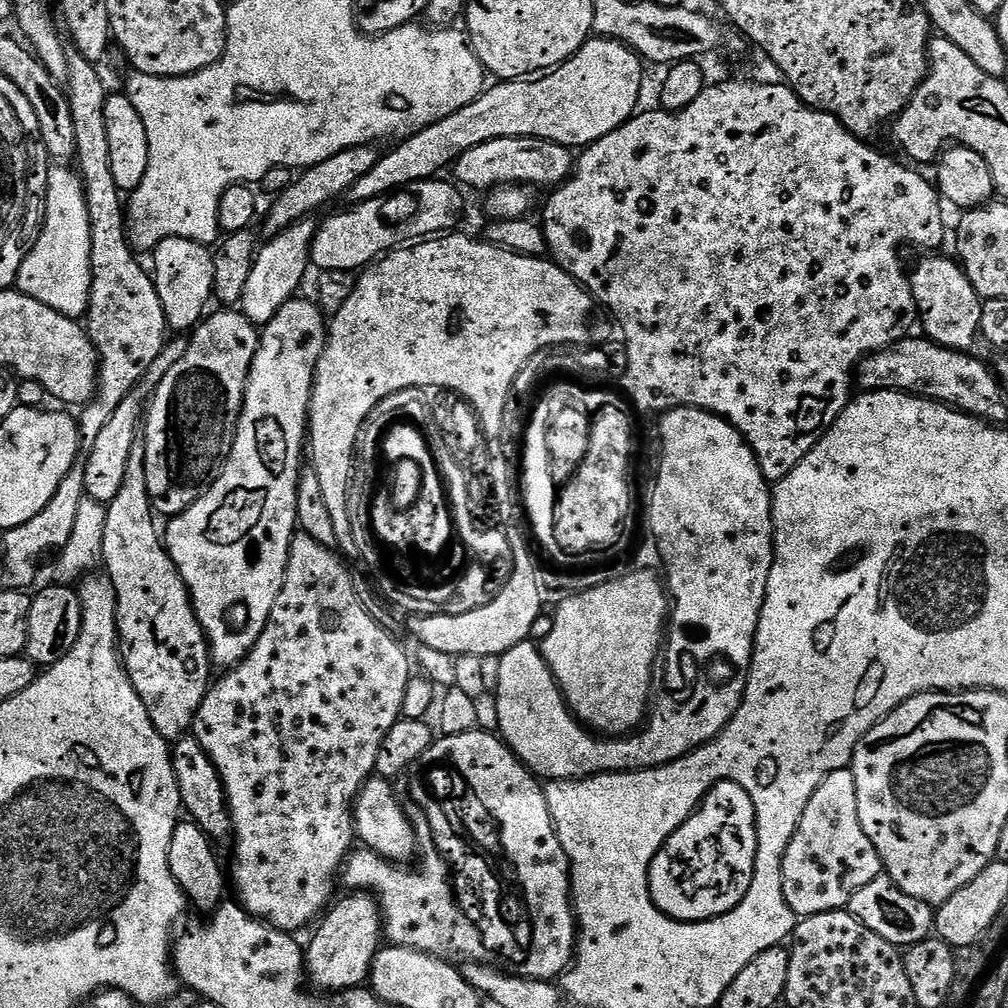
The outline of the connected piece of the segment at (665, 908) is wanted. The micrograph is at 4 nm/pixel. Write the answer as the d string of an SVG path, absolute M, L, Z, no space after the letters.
M723 780L705 794L692 817L666 841L662 850L658 850L648 871L648 891L652 893L652 901L657 908L672 920L713 920L730 914L730 910L734 910L742 902L742 898L750 890L757 858L758 834L754 802L750 802L750 794L746 794L742 786Z

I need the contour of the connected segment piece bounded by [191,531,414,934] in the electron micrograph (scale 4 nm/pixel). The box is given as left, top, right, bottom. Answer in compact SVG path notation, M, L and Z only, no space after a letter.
M297 531L292 537L292 552L288 556L288 569L284 575L282 590L278 598L274 598L274 610L270 610L268 624L244 661L224 674L217 684L215 681L209 687L191 727L197 742L214 762L224 783L228 813L232 815L232 836L234 841L236 840L236 861L232 864L232 872L230 868L230 880L231 883L232 880L236 883L236 892L240 895L238 903L257 920L265 921L273 928L289 934L299 933L299 928L306 927L312 919L315 921L333 903L332 891L335 890L336 884L338 888L338 877L354 848L352 840L354 844L357 839L354 819L356 797L365 782L375 773L378 750L386 734L390 734L390 726L402 719L402 698L406 698L406 686L414 675L414 669L404 653L403 646L388 633L389 629L385 625L379 624L369 614L366 606L362 606L352 585L353 573L348 573L343 562L345 563L333 549L322 546L322 542L314 542L314 538L310 538L307 532Z

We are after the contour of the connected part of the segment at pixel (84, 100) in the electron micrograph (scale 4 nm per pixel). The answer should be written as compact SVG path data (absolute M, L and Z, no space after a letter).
M75 46L65 47L64 57L68 63L66 91L70 114L74 118L74 164L84 182L84 197L90 218L92 293L89 294L86 331L96 347L98 387L96 395L83 405L81 412L84 413L78 416L81 441L90 446L94 438L102 434L102 426L114 418L114 410L122 406L126 394L130 394L148 373L148 367L154 358L158 358L169 339L170 327L155 279L132 253L133 245L126 227L126 204L110 170L110 145L106 139L104 109L106 91L104 80L100 77L101 69L93 66Z

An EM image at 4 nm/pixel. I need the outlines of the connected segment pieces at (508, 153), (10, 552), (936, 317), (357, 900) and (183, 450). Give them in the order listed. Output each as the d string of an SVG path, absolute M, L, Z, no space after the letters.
M503 136L490 142L482 142L466 150L456 159L454 165L455 179L468 188L491 190L503 188L505 184L523 184L533 189L555 189L564 183L574 171L573 149L558 142L529 136Z
M74 466L62 478L54 498L50 498L48 505L30 522L26 522L17 528L7 529L4 536L4 564L8 567L8 576L13 580L15 587L20 590L27 589L27 584L32 584L36 580L36 563L40 560L43 552L55 553L63 550L68 544L70 534L74 530L74 518L78 518L78 506L86 498L84 490L84 470L83 467Z
M928 254L924 261L917 266L916 269L911 269L910 279L912 282L912 293L916 299L916 306L919 309L920 313L918 316L919 323L922 325L924 323L924 329L922 329L923 335L927 339L932 340L935 344L941 344L944 348L953 348L959 352L968 352L969 350L975 349L972 348L975 344L978 344L978 333L980 331L980 323L982 322L982 297L974 290L974 286L970 282L970 278L965 274L963 267L951 255L948 256L936 256L940 254Z
M356 890L348 894L345 900L339 900L327 909L326 915L319 921L320 929L313 934L308 948L306 944L306 976L311 985L313 982L318 988L343 994L349 988L361 987L369 979L376 953L382 947L382 917L376 897L367 892Z
M239 310L205 315L192 333L192 341L187 341L184 357L170 366L170 374L162 378L151 397L142 428L142 443L146 450L144 486L152 499L153 509L164 518L183 514L212 483L218 469L228 459L236 437L236 424L240 420L248 367L252 365L256 347L260 344L257 325Z

